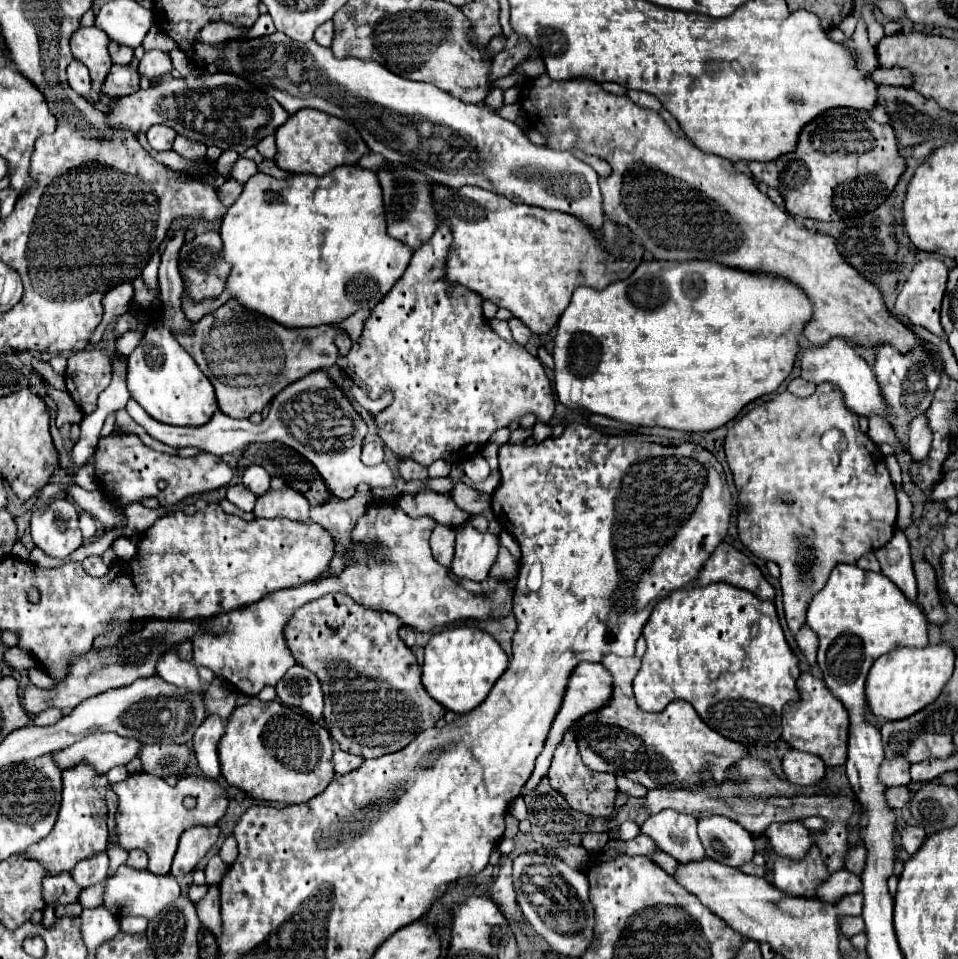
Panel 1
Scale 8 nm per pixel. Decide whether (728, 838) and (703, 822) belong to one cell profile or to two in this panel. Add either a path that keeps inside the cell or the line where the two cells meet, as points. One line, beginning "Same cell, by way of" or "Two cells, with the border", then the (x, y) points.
Same cell, by way of (716, 828)

